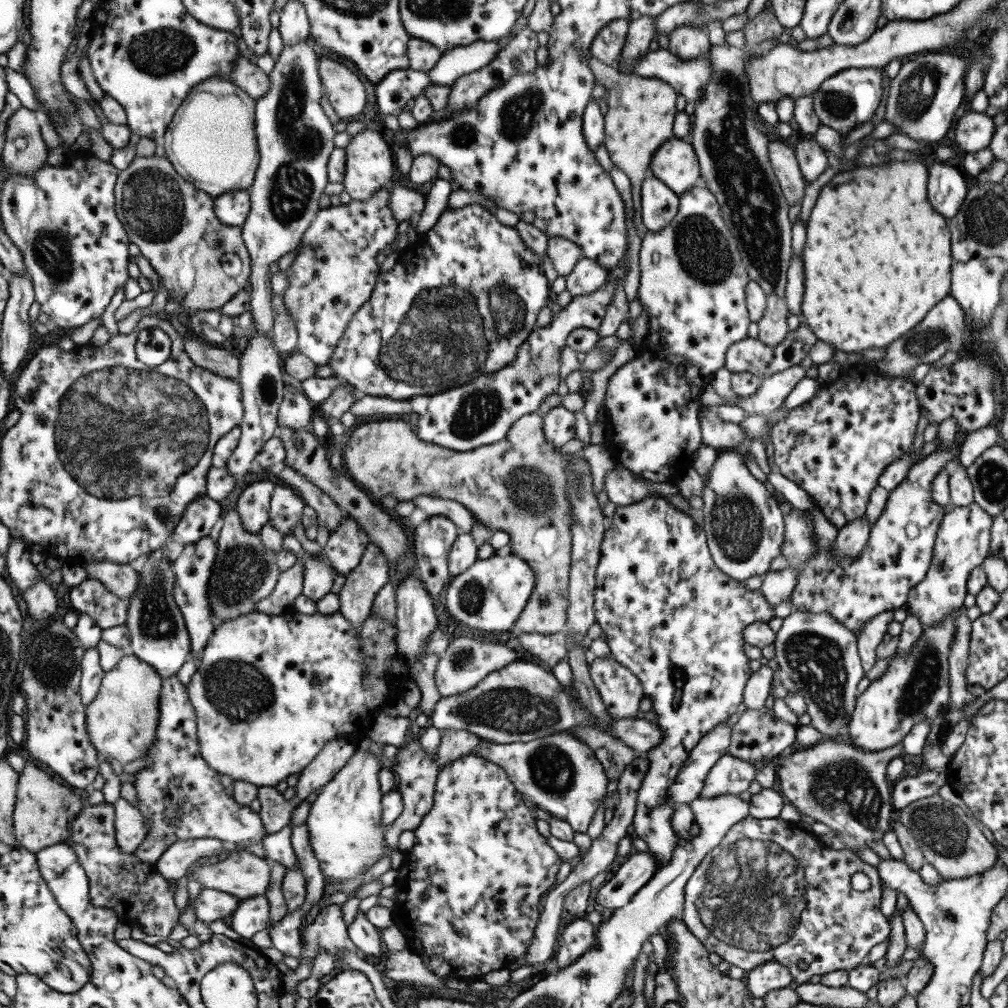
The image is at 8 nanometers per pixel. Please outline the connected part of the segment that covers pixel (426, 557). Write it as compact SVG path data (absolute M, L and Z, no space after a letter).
M432 516L413 529L415 555L420 579L431 596L446 591L453 576L449 556L460 529L447 516Z

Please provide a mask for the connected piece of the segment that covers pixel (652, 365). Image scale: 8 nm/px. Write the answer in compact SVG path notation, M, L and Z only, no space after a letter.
M693 185L687 192L683 192L678 196L677 214L669 221L666 229L655 232L645 231L640 236L641 243L638 253L640 275L635 298L647 310L648 332L639 344L635 344L637 355L627 363L619 366L608 378L606 393L604 394L606 416L608 416L607 425L604 427L604 437L609 440L611 452L623 467L654 483L670 482L690 469L693 452L697 450L701 443L698 421L701 408L699 400L701 390L709 384L712 374L724 366L724 354L727 348L747 337L747 324L749 324L750 320L745 306L744 288L749 278L734 244L732 234L725 228L720 212L719 205L717 205L715 198L708 192L707 188Z

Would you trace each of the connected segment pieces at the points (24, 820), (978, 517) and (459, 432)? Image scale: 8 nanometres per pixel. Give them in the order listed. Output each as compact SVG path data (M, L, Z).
M33 759L26 761L22 768L17 796L14 812L15 836L21 846L32 853L38 853L44 848L69 840L74 820L88 804L71 788L65 788L59 782L55 782L53 776L45 772L41 766L37 766L37 762Z
M974 503L967 506L951 506L945 510L934 539L929 570L924 579L909 590L903 606L907 615L917 617L922 628L941 623L949 613L961 608L966 595L969 572L980 567L983 559L989 554L991 523L991 516Z
M626 247L626 252L620 262L609 270L608 282L605 282L599 290L591 294L575 297L571 304L562 307L558 313L553 315L549 325L533 331L533 334L529 336L529 340L525 340L525 344L520 347L517 358L512 363L509 363L500 371L482 374L466 385L430 396L426 413L419 413L417 418L418 435L425 442L438 444L452 451L467 452L493 443L499 443L500 440L508 436L508 432L512 430L513 425L519 419L523 419L525 415L545 410L549 397L559 392L560 368L563 366L562 352L568 346L569 335L578 328L600 330L607 303L610 301L616 286L621 284L627 271L628 256Z

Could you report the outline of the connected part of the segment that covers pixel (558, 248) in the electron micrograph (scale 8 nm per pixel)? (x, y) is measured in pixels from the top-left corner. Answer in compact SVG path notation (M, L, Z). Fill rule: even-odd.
M564 236L548 238L546 254L552 261L558 276L566 277L577 263L585 257L582 248L576 242L567 240Z

